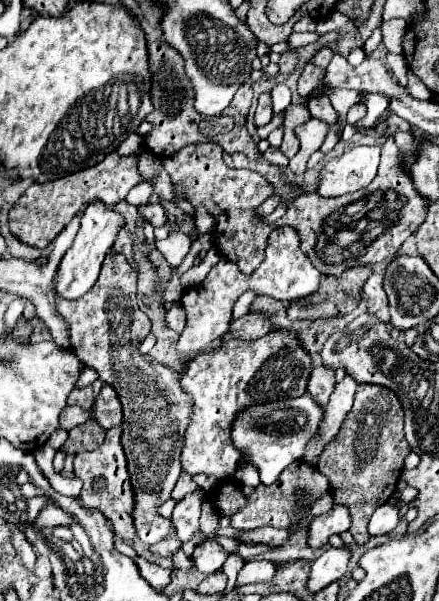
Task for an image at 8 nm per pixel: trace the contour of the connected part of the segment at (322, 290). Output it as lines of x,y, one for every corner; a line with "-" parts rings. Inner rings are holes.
356,266
342,276
322,276
320,288
302,300
290,302
286,314
290,320
316,320
328,316
342,316
352,312
360,302
360,290
372,274
368,266

